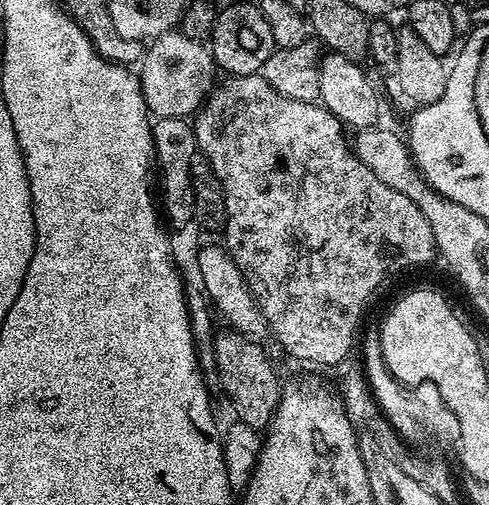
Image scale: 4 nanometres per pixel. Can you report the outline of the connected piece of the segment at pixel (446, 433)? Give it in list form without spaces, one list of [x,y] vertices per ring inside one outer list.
[[[375,330],[369,332],[369,338],[364,338],[361,347],[361,362],[368,382],[368,388],[380,411],[387,417],[390,427],[396,430],[411,442],[451,442],[458,443],[460,438],[460,425],[453,410],[445,404],[441,392],[432,382],[423,382],[420,386],[409,387],[397,381],[389,373],[384,364],[383,353]]]

